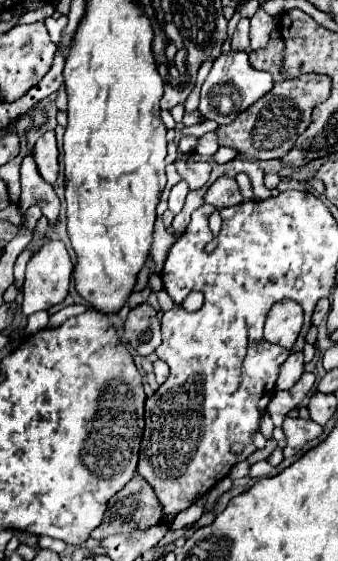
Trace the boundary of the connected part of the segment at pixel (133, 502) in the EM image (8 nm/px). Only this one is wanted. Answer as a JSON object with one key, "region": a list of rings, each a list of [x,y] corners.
{"region":[[[135,475],[107,507],[103,523],[91,533],[93,539],[103,539],[113,533],[127,533],[135,527],[147,529],[161,523],[163,505],[159,503],[153,487],[141,477]]]}

